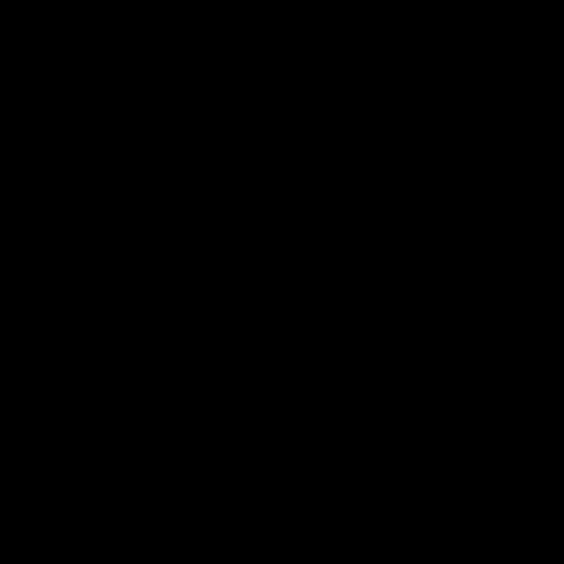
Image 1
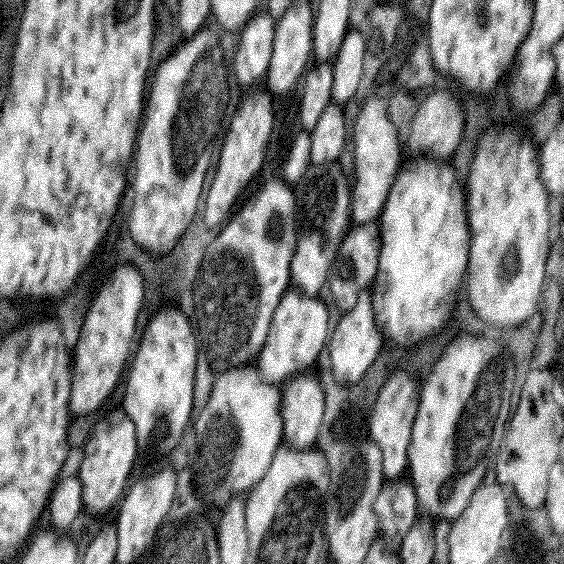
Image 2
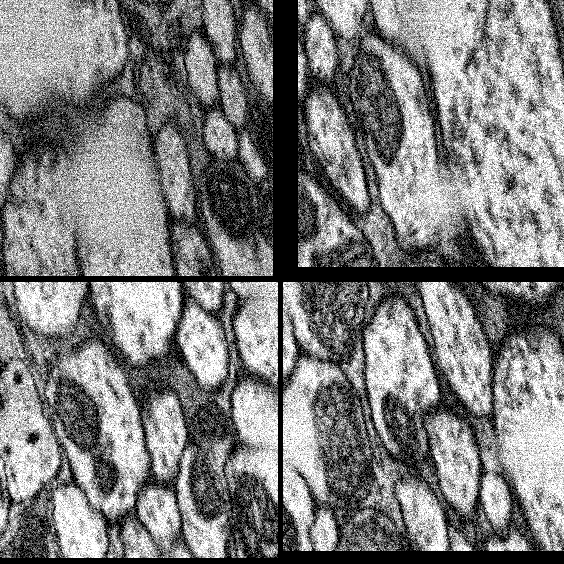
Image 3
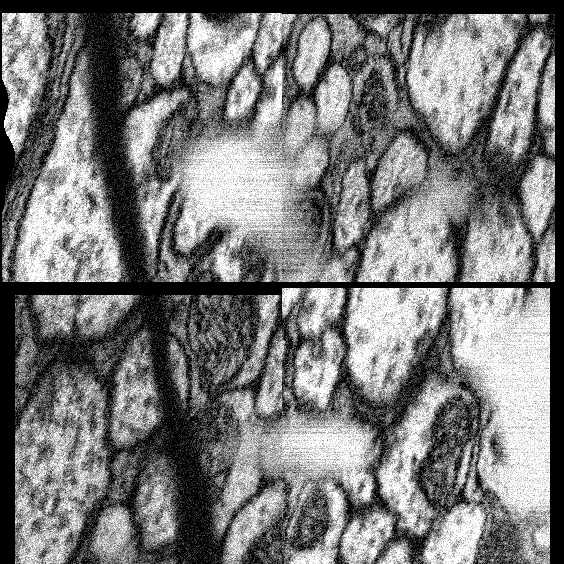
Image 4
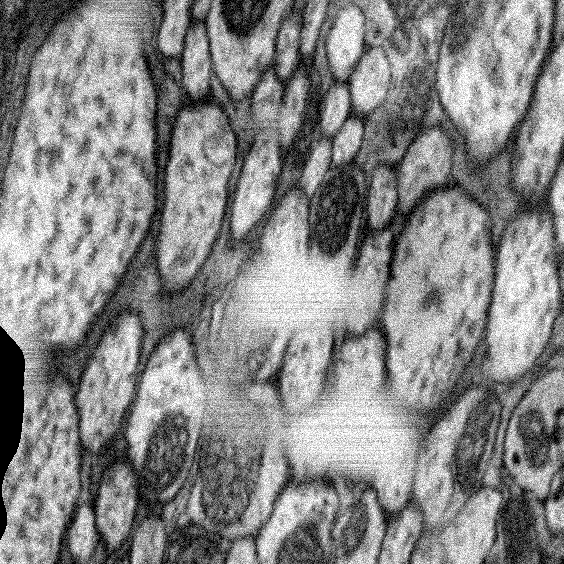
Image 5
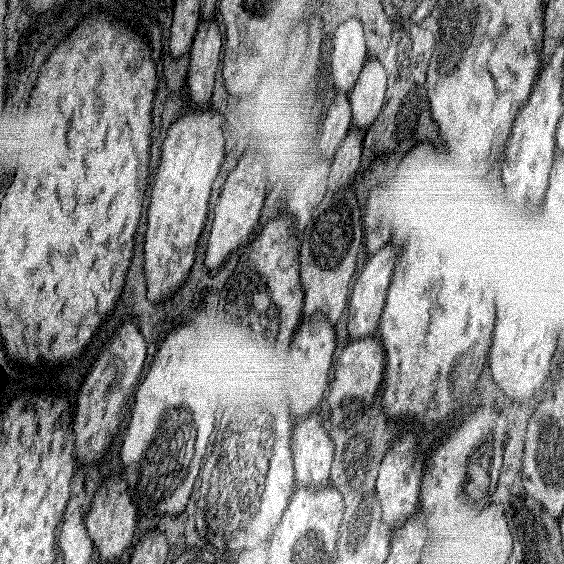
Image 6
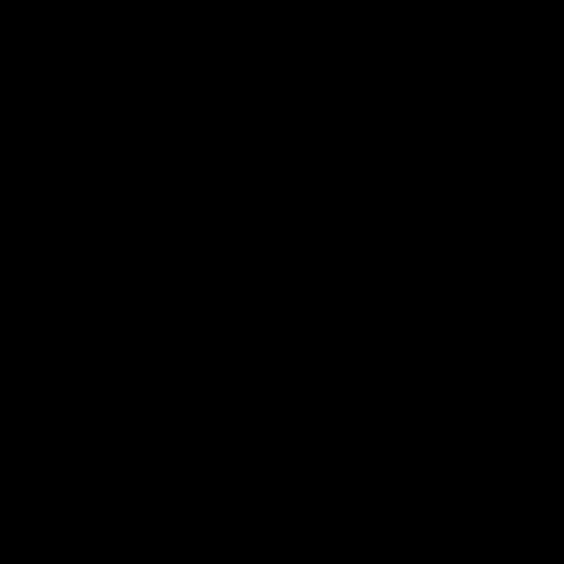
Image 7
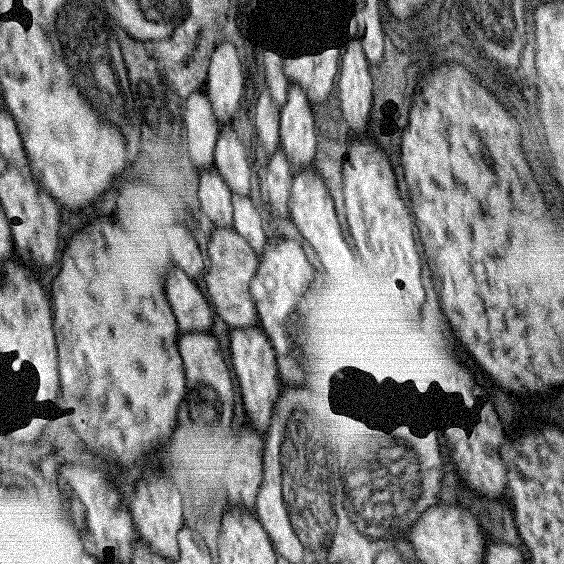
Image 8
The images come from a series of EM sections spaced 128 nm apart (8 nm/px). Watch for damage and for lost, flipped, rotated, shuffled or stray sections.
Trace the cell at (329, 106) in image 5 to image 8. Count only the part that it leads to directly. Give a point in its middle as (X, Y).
(228, 156)

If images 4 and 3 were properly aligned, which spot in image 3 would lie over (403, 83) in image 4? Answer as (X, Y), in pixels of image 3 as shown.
(128, 62)

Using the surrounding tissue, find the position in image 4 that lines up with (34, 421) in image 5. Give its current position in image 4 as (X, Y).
(58, 430)

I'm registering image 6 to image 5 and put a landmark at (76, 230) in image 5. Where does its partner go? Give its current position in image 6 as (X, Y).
(73, 230)

